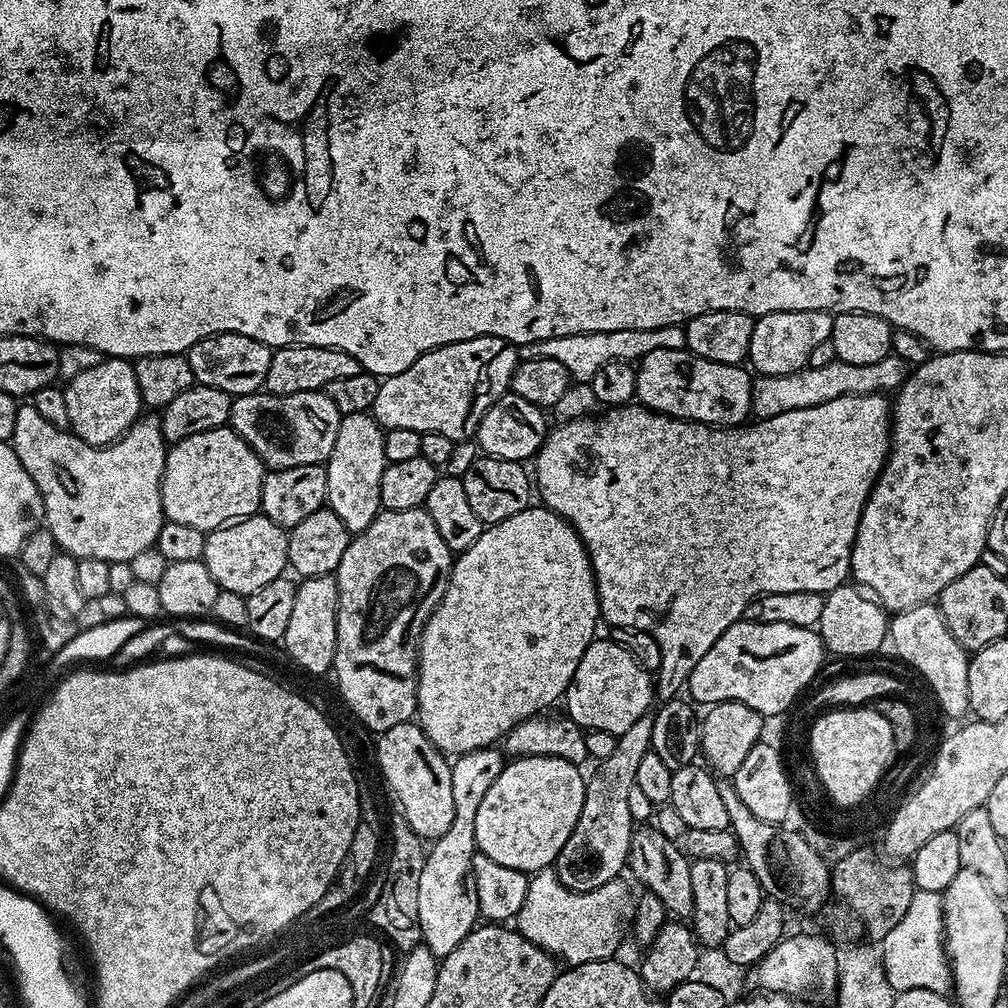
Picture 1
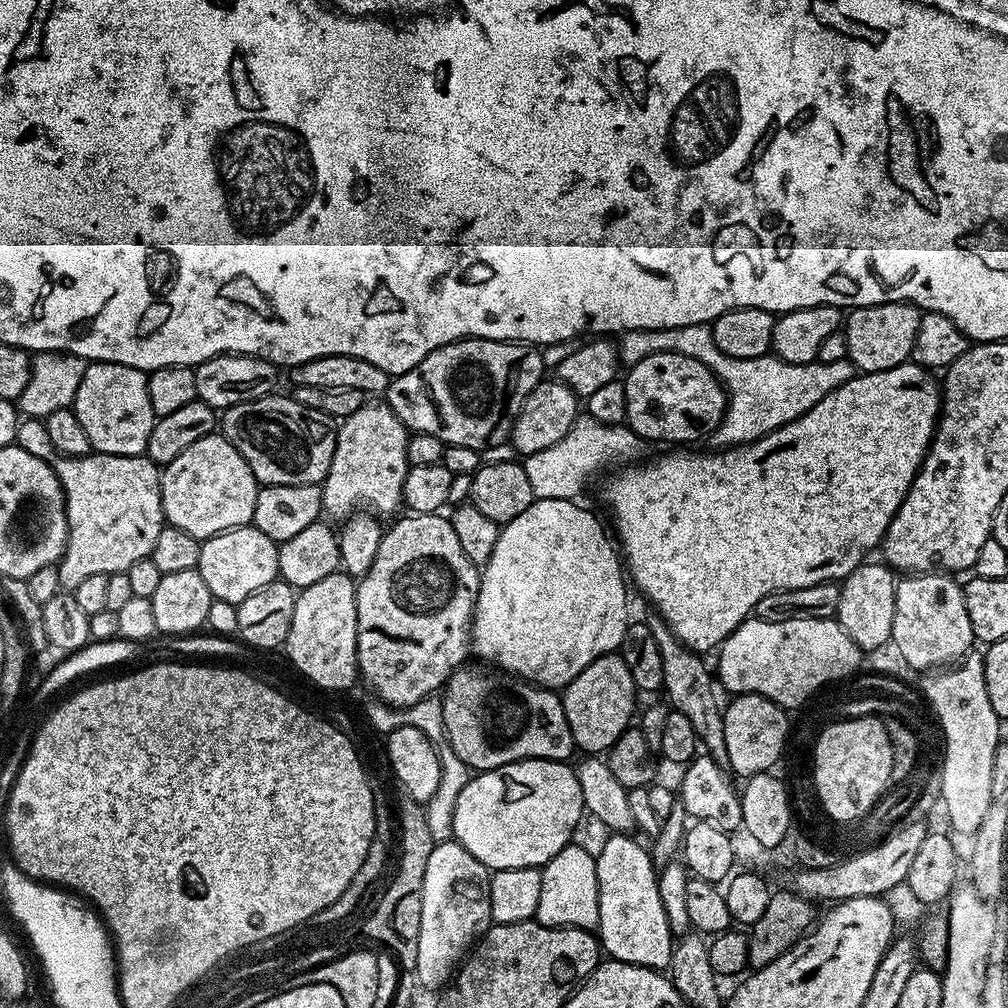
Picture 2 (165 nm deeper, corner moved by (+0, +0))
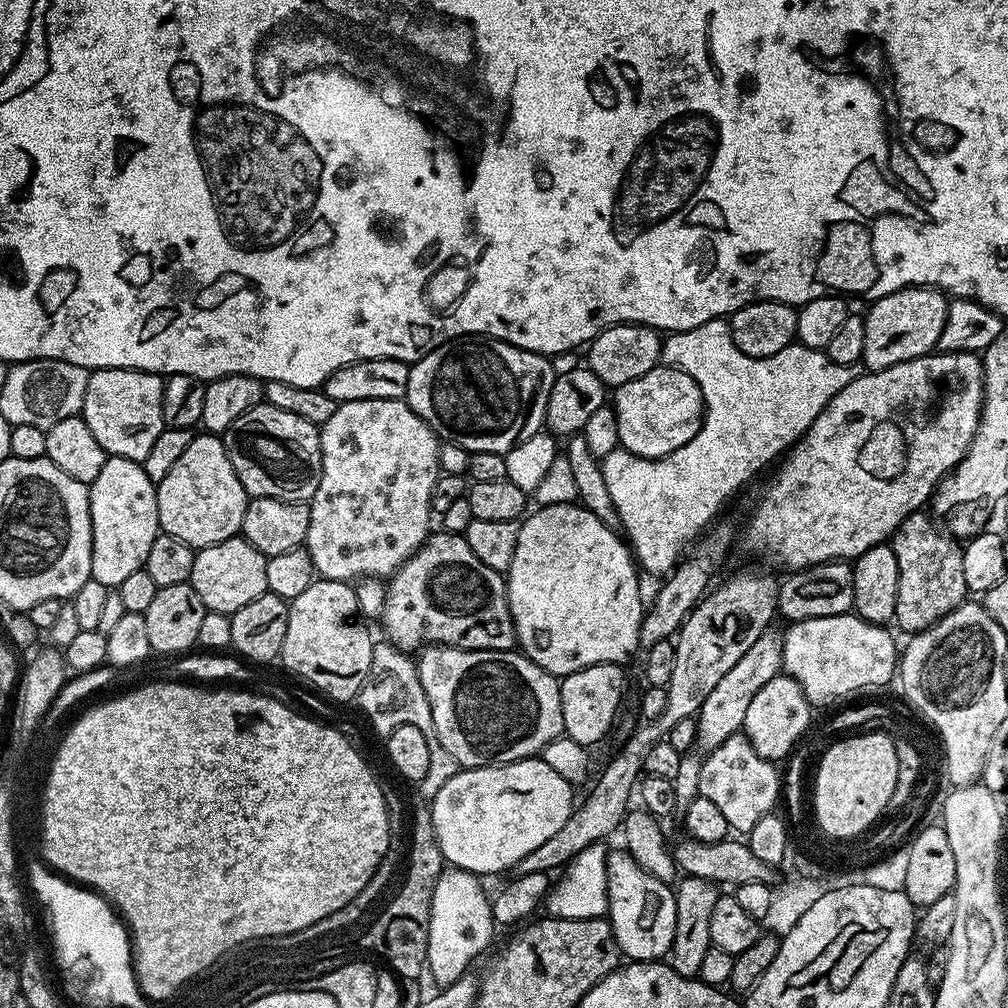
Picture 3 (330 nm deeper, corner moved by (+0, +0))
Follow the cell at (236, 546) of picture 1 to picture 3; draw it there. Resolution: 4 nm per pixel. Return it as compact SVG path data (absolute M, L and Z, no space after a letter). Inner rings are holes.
M237 534L229 540L211 544L196 552L190 583L198 598L202 598L207 611L231 614L242 610L246 602L254 602L254 598L268 591L267 565L268 557L261 554L249 540L245 540L243 535Z

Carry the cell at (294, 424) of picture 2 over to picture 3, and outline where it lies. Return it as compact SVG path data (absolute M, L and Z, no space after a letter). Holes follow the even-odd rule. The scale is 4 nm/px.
M267 402L258 403L246 410L242 418L234 418L234 422L222 434L222 439L226 454L234 466L234 474L238 474L238 482L242 482L249 497L265 496L308 502L318 490L318 482L322 482L320 428L306 422L306 418L298 418L298 414L290 414L290 410L278 410L278 406Z

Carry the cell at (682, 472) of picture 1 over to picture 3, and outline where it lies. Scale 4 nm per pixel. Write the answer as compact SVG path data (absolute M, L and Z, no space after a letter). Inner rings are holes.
M941 352L927 356L919 356L910 362L898 362L898 366L890 366L881 372L865 371L850 386L838 390L834 398L814 418L812 425L804 435L788 449L786 455L779 461L780 469L776 477L764 488L756 509L748 516L748 525L744 528L744 544L752 552L773 560L776 564L788 568L784 570L799 570L813 568L815 564L829 564L832 560L845 562L855 561L856 557L866 554L874 546L891 541L892 535L898 530L900 523L910 514L921 511L931 501L936 485L952 471L964 463L976 431L980 428L980 413L984 406L984 366L981 357L975 352Z

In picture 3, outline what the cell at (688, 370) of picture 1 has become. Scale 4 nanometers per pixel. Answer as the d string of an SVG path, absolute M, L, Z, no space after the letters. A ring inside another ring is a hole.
M657 366L642 374L642 378L634 378L634 382L615 389L614 396L620 447L635 456L653 460L670 454L678 446L686 446L704 422L704 399L698 382L675 366Z

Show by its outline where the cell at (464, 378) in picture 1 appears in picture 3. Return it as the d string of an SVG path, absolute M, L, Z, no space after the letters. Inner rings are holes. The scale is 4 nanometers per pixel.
M457 338L440 348L436 348L430 354L415 361L410 367L410 386L406 397L408 405L433 428L441 441L449 440L458 446L462 446L470 454L473 452L498 452L505 454L521 440L526 440L545 427L544 415L546 414L546 402L550 398L550 390L554 386L558 375L557 369L552 369L553 361L547 356L540 356L537 352L527 352L513 344L507 344L505 340L494 340L491 338Z

